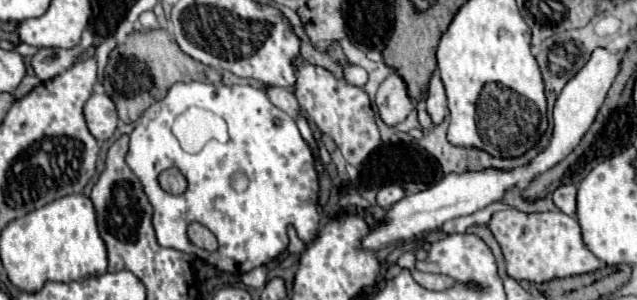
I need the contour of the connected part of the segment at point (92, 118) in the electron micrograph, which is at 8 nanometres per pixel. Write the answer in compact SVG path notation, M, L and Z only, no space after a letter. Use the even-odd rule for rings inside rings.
M91 95L85 103L85 121L97 141L107 141L117 129L117 107L109 95Z

